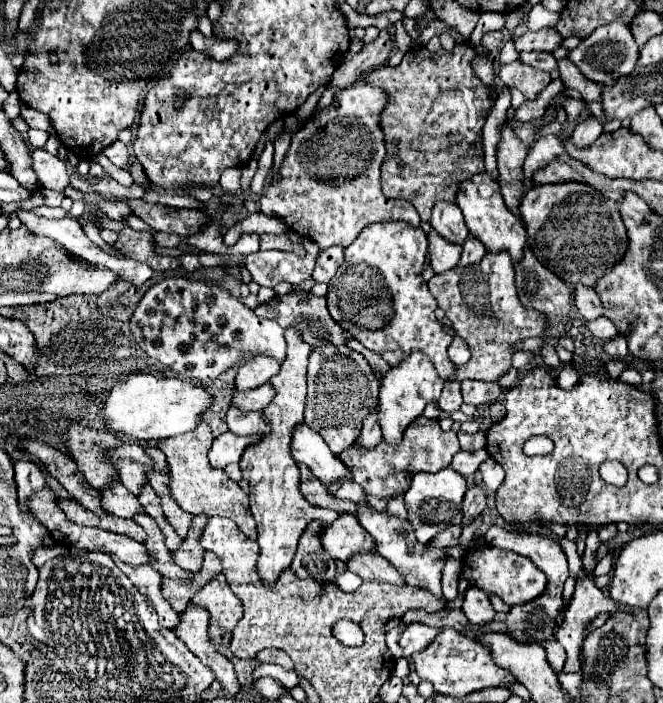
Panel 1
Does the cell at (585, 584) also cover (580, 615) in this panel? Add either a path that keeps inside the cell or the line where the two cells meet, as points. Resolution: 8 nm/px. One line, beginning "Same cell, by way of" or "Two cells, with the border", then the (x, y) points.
Same cell, by way of (590, 590)

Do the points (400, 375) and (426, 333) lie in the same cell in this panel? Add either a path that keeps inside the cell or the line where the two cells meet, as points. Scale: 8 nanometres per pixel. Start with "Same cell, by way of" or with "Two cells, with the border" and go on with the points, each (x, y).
Two cells, with the border (392, 367), (403, 363), (404, 359), (407, 359), (411, 352), (419, 351), (427, 356), (427, 358), (430, 358), (438, 375), (445, 382)

